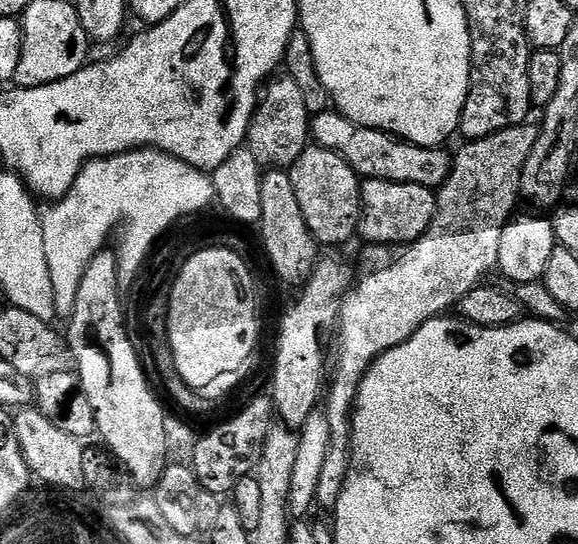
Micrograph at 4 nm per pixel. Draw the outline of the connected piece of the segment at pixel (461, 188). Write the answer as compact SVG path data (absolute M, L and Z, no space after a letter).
M528 121L501 129L501 133L493 133L484 139L464 142L464 147L454 152L453 166L447 180L438 188L435 216L424 235L412 243L367 245L362 248L364 251L359 267L357 263L357 278L339 304L339 360L335 363L335 372L332 375L330 372L325 398L321 403L321 410L329 421L329 449L325 452L321 478L317 481L315 502L320 508L333 509L337 505L337 497L341 497L351 460L351 414L355 411L355 398L367 370L389 349L409 341L409 337L413 337L413 333L417 333L417 329L421 329L427 320L450 312L447 310L459 304L465 293L480 286L486 280L483 278L498 268L501 233L516 214L515 206L521 203L521 173L525 169L525 161L529 161L529 153L533 153L533 145L537 145L538 136L538 126Z

